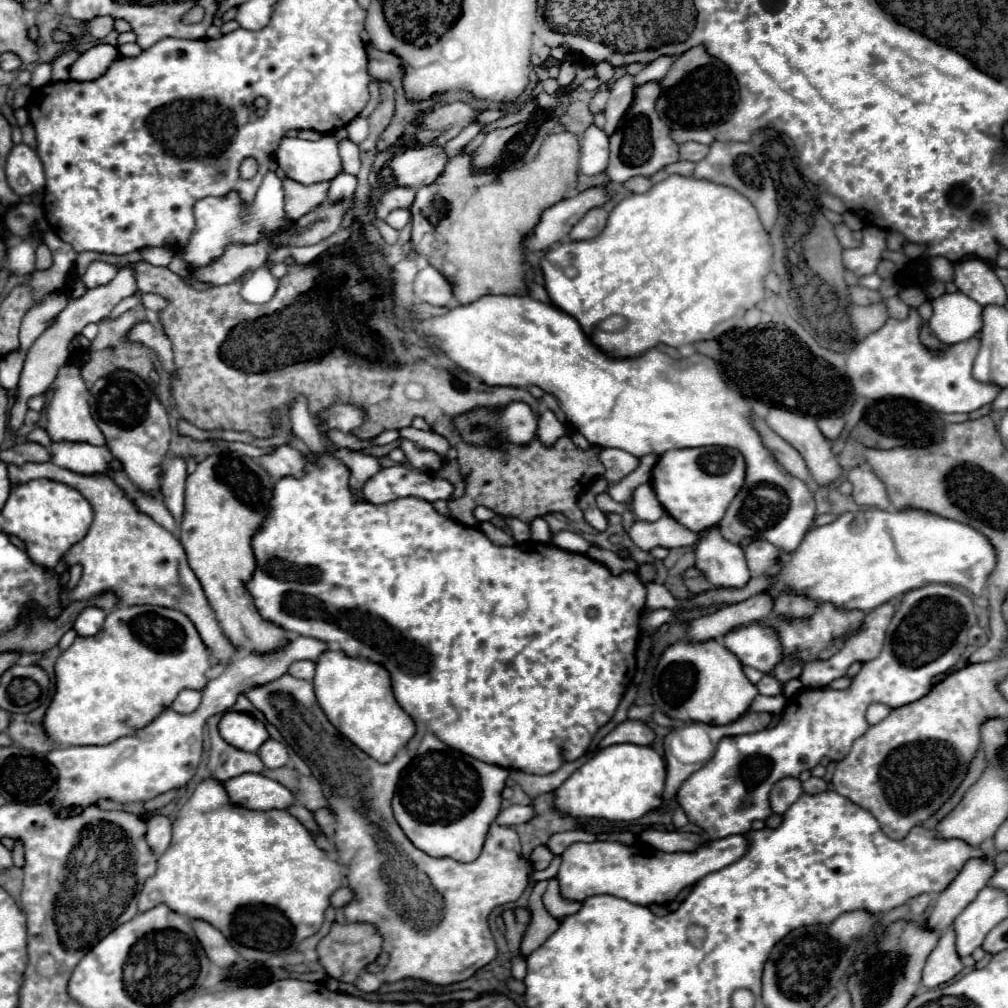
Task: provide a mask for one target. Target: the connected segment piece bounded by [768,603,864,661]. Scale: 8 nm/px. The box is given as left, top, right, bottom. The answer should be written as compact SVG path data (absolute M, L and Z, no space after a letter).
M822 603L816 609L814 617L808 619L808 621L798 621L798 619L780 621L780 619L774 619L768 625L778 631L782 647L784 647L784 655L798 653L804 661L810 661L810 659L826 659L826 657L834 655L838 651L840 643L842 643L844 633L848 633L850 629L858 629L862 619L864 619L862 611L842 611L842 609L836 609L832 603Z

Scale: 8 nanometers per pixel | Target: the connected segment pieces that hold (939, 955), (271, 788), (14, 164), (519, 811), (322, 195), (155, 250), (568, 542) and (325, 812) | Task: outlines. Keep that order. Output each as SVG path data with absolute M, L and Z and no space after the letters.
M948 927L936 945L936 949L930 953L924 973L922 973L922 983L930 989L954 979L960 971L964 969L960 955L956 955L956 933L952 927Z
M258 773L228 779L228 783L224 783L224 789L228 791L232 803L246 809L286 809L294 801L292 793L284 785Z
M24 143L12 147L6 163L6 179L18 197L32 197L44 191L44 167L32 147Z
M510 805L508 809L504 809L500 815L498 815L498 819L496 819L496 823L498 825L520 825L520 823L526 823L528 819L532 819L532 815L534 815L534 811L532 811L532 807L524 807L524 805Z
M284 179L284 219L286 223L294 223L312 207L318 207L326 201L326 191L330 183L316 183L316 185L300 185L292 179Z
M148 247L148 249L142 249L142 257L144 257L144 261L148 261L148 263L166 267L166 265L172 261L174 251L168 249L168 247Z
M560 531L560 533L556 533L556 535L552 537L552 545L560 547L560 549L566 549L566 551L574 551L574 553L586 553L592 543L584 541L584 539L582 539L578 533L574 533L574 531Z
M320 809L320 811L316 811L316 813L314 813L314 819L316 819L316 823L320 825L322 833L330 839L330 837L334 835L334 817L332 817L330 809Z

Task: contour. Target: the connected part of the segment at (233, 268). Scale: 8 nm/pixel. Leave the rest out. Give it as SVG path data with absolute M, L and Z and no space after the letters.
M268 237L260 239L260 243L236 243L236 247L228 247L216 263L208 263L208 267L200 267L200 271L190 273L190 283L210 283L210 285L224 285L240 281L244 273L256 271L268 257Z

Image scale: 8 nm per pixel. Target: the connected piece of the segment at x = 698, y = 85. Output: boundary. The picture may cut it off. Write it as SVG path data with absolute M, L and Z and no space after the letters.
M692 47L678 61L674 61L668 75L660 81L662 95L656 103L660 117L672 129L698 129L698 127L716 127L728 119L728 113L734 111L736 103L736 81L730 69L708 55L706 47Z

